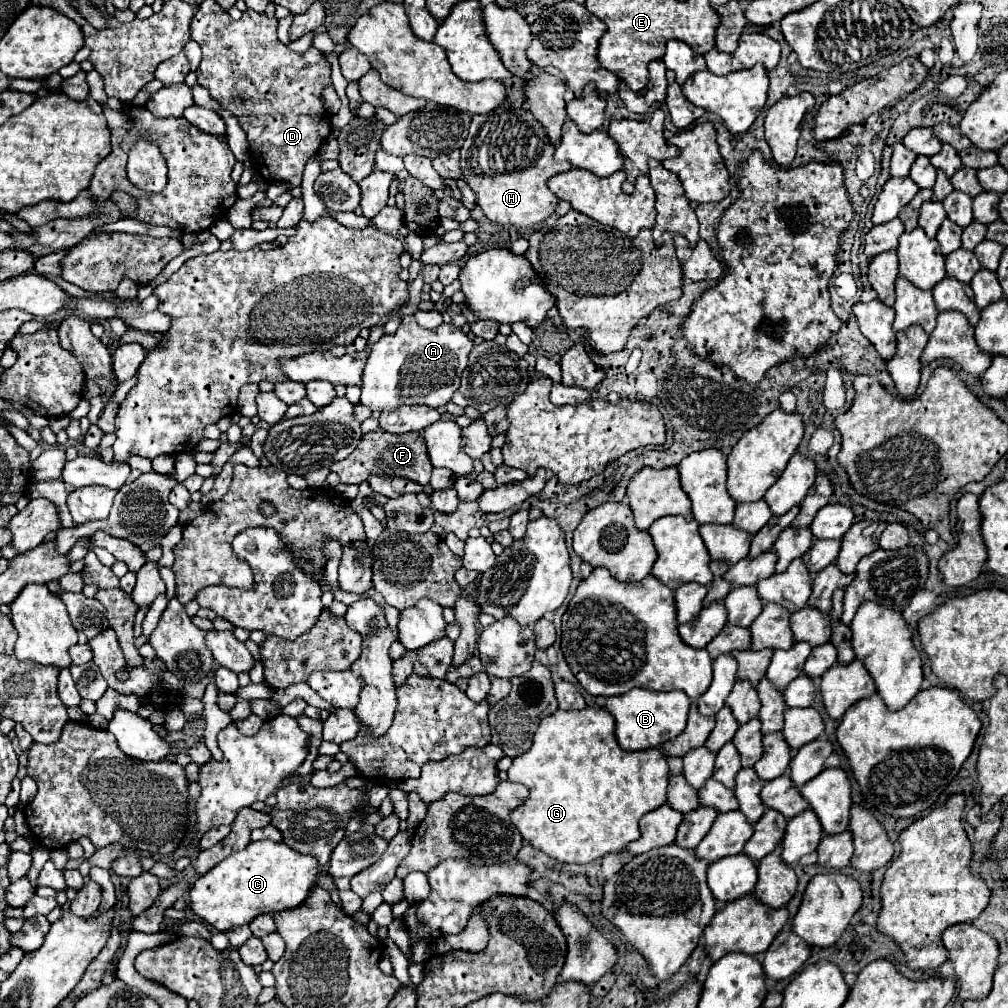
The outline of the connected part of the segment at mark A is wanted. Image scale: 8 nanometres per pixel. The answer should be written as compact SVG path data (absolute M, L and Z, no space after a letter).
M404 316L394 334L382 336L372 346L362 376L364 388L360 404L370 410L394 410L404 404L444 406L458 390L472 346L474 342L452 324L440 324L434 330L426 330L416 324L414 316Z

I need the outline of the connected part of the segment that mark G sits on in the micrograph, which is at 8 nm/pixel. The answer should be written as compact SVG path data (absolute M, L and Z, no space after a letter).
M594 706L584 710L558 710L540 720L530 750L512 760L508 780L520 782L530 790L526 802L510 812L510 822L520 830L522 838L558 862L588 864L610 852L622 852L630 842L640 838L638 820L666 802L668 764L658 748L638 752L622 750L614 736L614 716Z

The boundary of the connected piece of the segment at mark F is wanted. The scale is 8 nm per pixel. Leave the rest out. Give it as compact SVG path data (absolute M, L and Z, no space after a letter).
M376 430L376 432L364 434L362 440L358 442L356 450L346 460L330 464L330 470L336 472L340 476L340 480L346 484L360 484L368 478L370 472L382 472L384 476L402 476L402 478L408 478L408 480L414 480L414 482L426 486L430 480L432 464L426 456L426 444L422 440L422 434L418 434L418 432L390 434L384 430Z

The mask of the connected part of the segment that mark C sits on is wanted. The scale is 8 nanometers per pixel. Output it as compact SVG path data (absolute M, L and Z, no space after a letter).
M250 842L244 850L232 852L194 882L190 890L190 908L214 930L226 932L234 926L248 924L258 914L276 914L300 906L316 884L316 874L318 862L306 854L290 850L284 842Z

